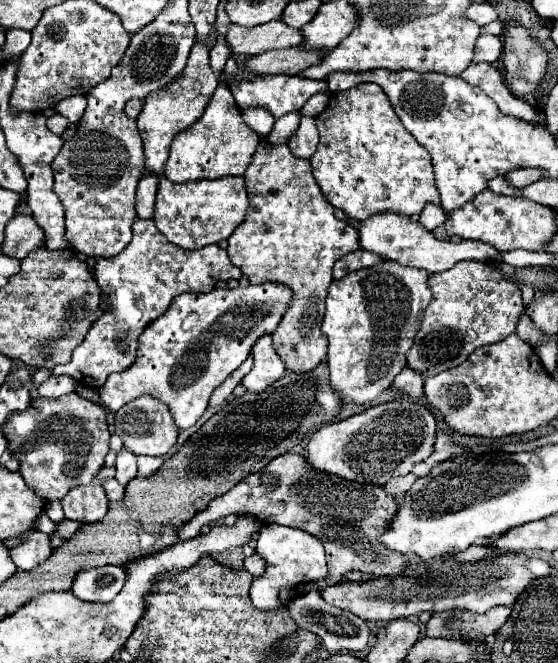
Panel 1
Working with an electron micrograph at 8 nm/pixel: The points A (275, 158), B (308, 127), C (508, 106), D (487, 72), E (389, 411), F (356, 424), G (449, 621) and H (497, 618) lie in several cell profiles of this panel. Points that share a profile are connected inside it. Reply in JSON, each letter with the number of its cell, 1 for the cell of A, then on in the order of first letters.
{"A":1,"B":2,"C":3,"D":3,"E":4,"F":4,"G":5,"H":5}

